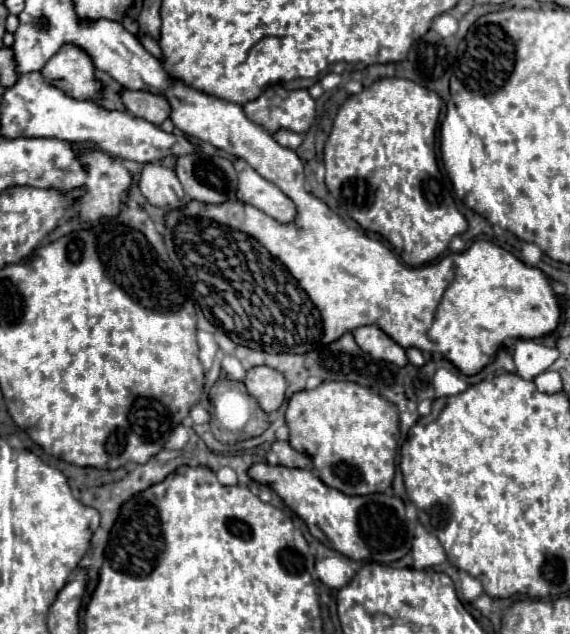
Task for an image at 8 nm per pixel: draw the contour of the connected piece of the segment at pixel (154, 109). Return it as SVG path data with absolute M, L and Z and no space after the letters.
M123 90L121 100L129 114L153 124L161 124L171 114L171 106L163 94L153 94L145 90Z

